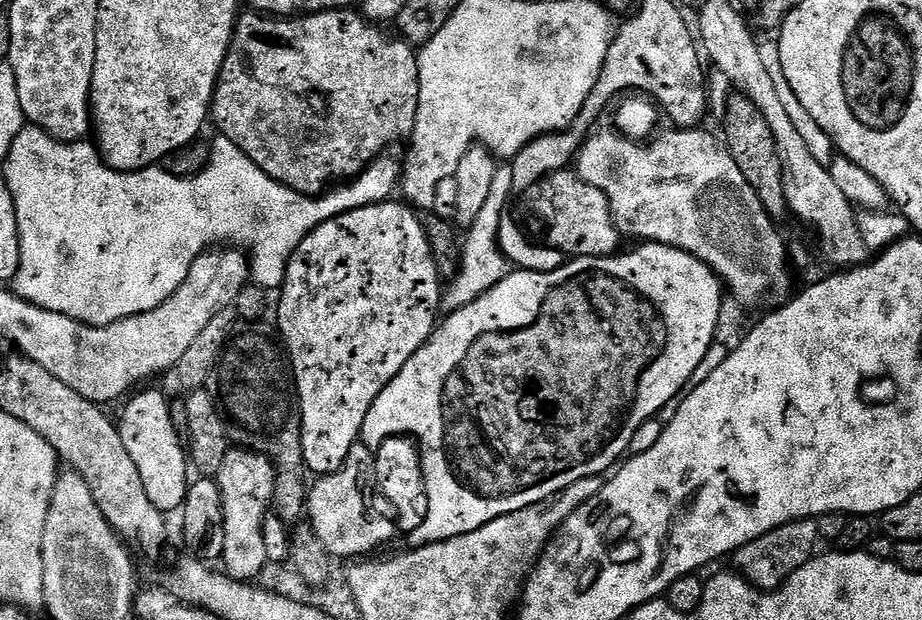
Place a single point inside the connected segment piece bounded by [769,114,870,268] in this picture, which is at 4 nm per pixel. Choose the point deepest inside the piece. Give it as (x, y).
(810, 191)

